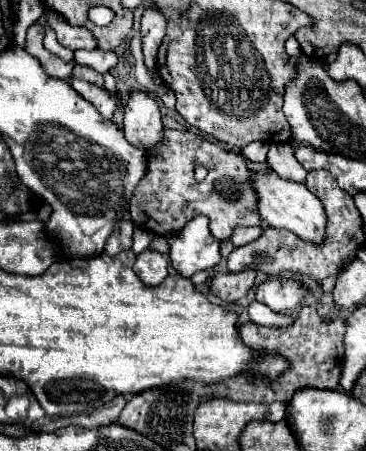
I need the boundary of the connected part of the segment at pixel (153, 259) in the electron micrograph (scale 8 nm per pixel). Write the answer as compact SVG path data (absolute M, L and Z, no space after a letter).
M145 249L141 255L137 255L133 269L145 285L155 287L155 285L161 285L161 281L167 277L167 265L169 263L163 255Z

